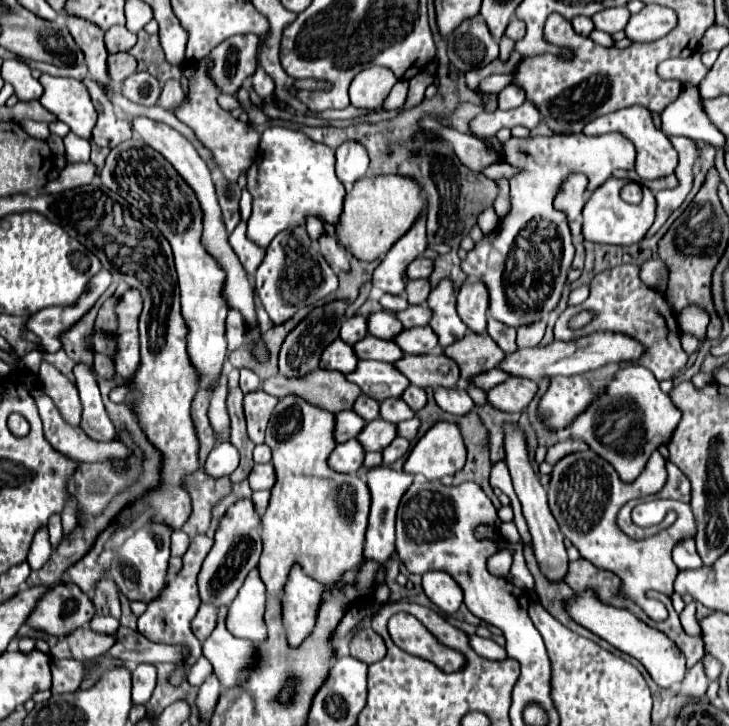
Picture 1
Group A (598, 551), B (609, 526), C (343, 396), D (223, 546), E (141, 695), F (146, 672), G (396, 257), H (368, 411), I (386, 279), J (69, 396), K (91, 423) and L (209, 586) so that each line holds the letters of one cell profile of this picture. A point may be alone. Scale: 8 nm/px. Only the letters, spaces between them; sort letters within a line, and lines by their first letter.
A B
C
D L
E F
G I
H
J
K

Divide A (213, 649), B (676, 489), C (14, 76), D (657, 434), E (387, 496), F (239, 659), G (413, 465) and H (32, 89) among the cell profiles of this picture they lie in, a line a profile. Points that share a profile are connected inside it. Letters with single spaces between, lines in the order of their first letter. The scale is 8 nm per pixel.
A F
B
C H
D
E
G

